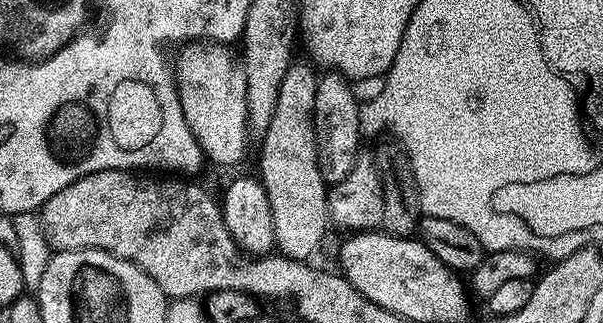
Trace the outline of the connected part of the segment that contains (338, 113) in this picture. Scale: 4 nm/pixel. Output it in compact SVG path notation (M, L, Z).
M324 72L317 83L315 96L315 138L317 139L317 155L321 175L328 186L341 183L349 171L353 171L355 161L361 152L359 139L361 130L359 126L360 99L355 98L352 82L339 73Z

